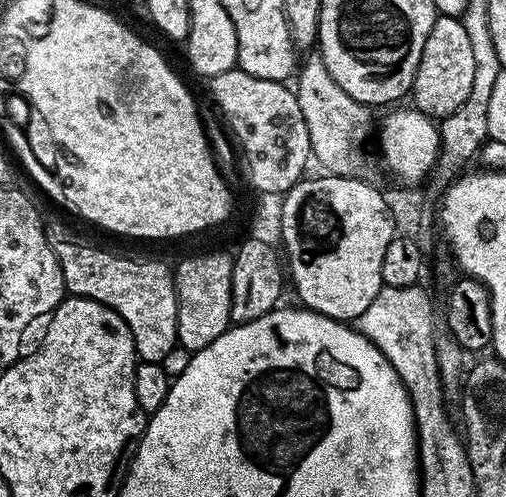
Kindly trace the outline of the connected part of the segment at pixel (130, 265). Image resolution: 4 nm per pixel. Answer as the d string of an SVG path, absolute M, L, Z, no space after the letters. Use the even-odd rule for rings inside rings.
M52 242L52 251L56 253L58 264L62 268L64 288L69 295L89 298L109 306L130 328L139 361L163 363L166 352L178 345L176 340L176 284L174 274L160 262L135 262L132 258L123 258L120 254L111 254L108 250L99 250L96 246L83 246L80 242Z

